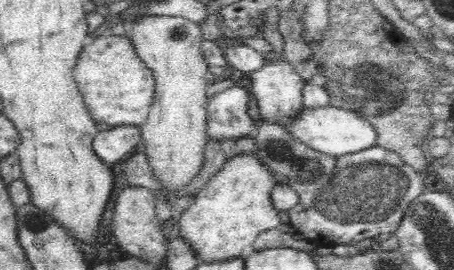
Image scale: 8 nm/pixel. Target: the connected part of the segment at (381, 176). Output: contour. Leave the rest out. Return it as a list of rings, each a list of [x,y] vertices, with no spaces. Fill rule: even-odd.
[[[369,147],[365,151],[357,151],[355,155],[341,155],[335,158],[335,171],[323,174],[307,183],[293,182],[291,187],[299,194],[299,205],[289,209],[289,223],[296,228],[296,232],[303,234],[305,240],[320,239],[327,245],[357,245],[367,238],[374,238],[385,233],[396,233],[399,223],[410,207],[425,191],[423,177],[412,167],[409,167],[393,151],[384,147]]]

